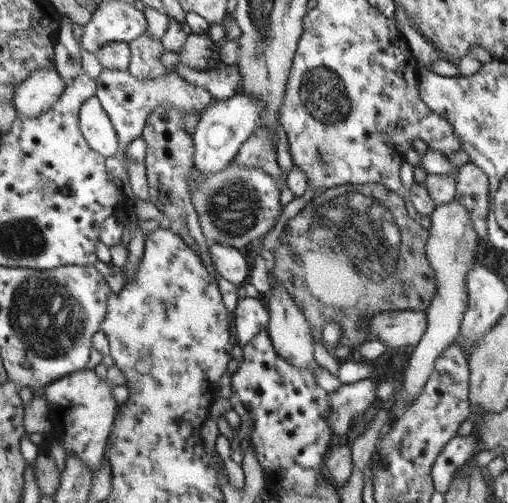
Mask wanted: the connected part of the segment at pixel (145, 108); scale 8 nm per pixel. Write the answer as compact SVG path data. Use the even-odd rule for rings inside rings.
M102 69L101 75L96 79L95 96L100 100L108 116L112 117L117 136L120 137L122 162L125 162L127 146L141 137L145 122L155 108L173 107L185 114L197 114L197 118L200 118L201 114L217 99L205 88L190 84L181 74L173 71L156 80L138 80L128 72L128 69Z

